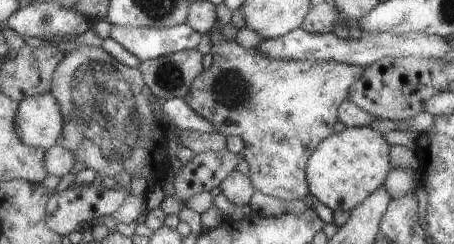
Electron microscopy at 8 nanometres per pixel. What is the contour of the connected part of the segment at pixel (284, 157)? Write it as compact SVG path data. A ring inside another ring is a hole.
M219 24L209 31L212 42L212 67L210 70L206 70L206 72L202 71L197 78L194 79L194 82L191 84L191 89L184 98L186 99L189 108L192 108L192 110L195 110L200 116L203 116L206 120L212 122L219 133L222 133L225 137L234 135L235 137L240 137L244 141L244 160L249 164L248 175L252 178L253 189L255 191L260 191L265 195L270 195L282 199L283 201L304 199L306 195L310 194L308 179L309 159L312 158L312 154L316 148L333 134L333 126L339 119L337 108L344 99L348 98L353 84L363 75L366 67L336 61L316 61L315 63L312 63L311 60L308 59L275 59L262 55L256 49L250 50L243 47L241 44L237 43L236 39L225 39L221 32L222 28L219 28Z

